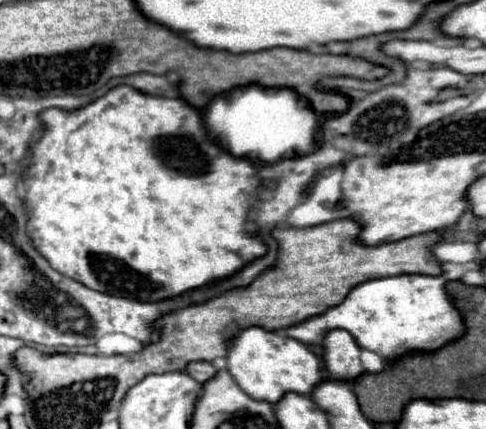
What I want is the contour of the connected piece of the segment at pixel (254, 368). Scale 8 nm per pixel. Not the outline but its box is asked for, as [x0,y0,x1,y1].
[227,327,321,403]

